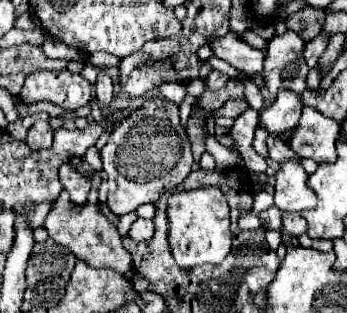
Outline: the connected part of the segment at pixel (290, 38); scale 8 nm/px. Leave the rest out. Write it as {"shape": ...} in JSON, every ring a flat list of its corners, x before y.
{"shape":[[286,31,270,39,262,79,272,97,282,89,290,89,294,93,302,93,306,89,304,79,308,75,308,67,302,51,304,41,296,31]]}

